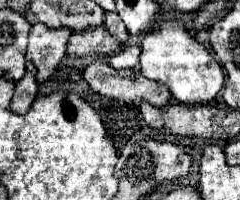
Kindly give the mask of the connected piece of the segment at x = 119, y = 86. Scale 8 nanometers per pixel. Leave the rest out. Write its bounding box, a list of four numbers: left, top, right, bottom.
[84,61,170,107]

